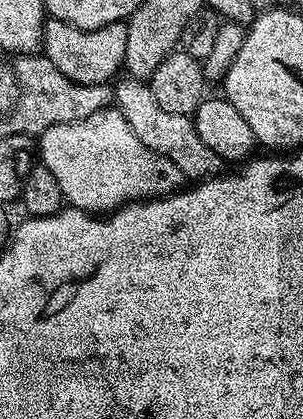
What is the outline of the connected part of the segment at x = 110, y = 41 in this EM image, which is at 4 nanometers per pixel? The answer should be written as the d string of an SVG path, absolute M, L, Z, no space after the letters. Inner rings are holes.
M46 17L41 44L44 57L49 58L51 64L55 64L59 72L63 72L63 76L79 84L112 83L122 73L125 64L127 28L125 22L116 22L103 28L84 30L58 18Z

